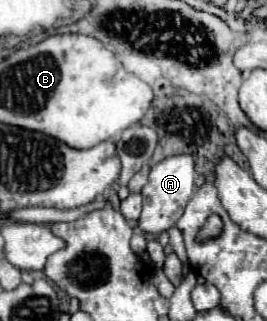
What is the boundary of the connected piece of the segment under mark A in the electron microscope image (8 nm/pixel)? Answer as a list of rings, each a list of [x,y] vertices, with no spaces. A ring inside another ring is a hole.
[[[172,155],[172,157],[166,157],[164,161],[160,161],[158,165],[154,165],[146,187],[142,189],[144,209],[138,219],[138,227],[144,233],[152,233],[152,235],[158,235],[158,233],[174,227],[176,221],[182,217],[182,211],[194,193],[194,177],[196,177],[194,159],[190,155]]]

